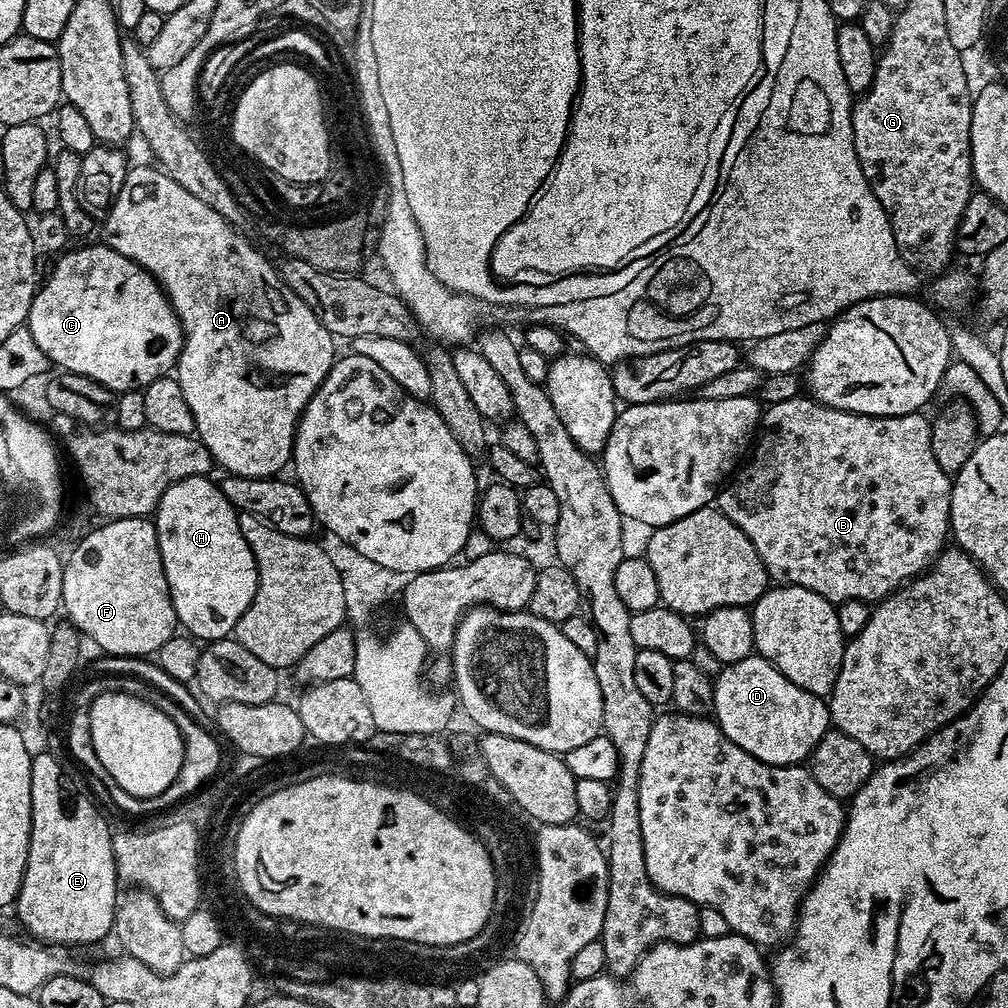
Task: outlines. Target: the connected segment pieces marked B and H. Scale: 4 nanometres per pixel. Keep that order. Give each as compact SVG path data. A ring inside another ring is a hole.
M801 394L790 398L790 402L769 404L763 409L758 439L747 460L717 492L714 504L722 514L726 514L726 518L730 518L730 522L734 522L734 526L738 526L738 530L742 530L742 534L746 534L746 538L750 538L754 550L758 550L758 558L762 558L764 569L777 585L793 584L806 590L814 590L814 594L822 594L822 598L831 600L835 605L841 604L843 600L879 602L892 595L897 588L903 588L909 580L927 572L949 539L952 480L949 473L944 472L934 459L932 426L929 417L924 417L920 412L901 416L867 416L846 410L834 410Z
M191 476L182 482L174 482L174 486L162 494L154 513L154 523L158 550L162 554L162 566L179 627L200 642L231 637L242 614L246 614L258 586L256 559L246 538L242 538L240 533L240 518L235 506L228 501L226 494L222 494L215 479Z

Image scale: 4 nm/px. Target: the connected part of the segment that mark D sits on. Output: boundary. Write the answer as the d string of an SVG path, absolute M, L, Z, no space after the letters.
M759 654L742 662L725 664L712 682L712 712L720 729L742 750L767 764L799 765L811 756L814 746L830 730L827 703L813 692L802 690Z

